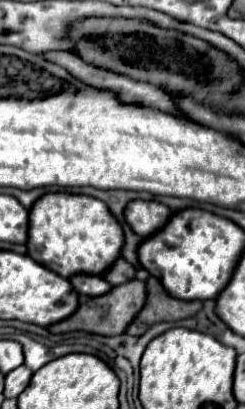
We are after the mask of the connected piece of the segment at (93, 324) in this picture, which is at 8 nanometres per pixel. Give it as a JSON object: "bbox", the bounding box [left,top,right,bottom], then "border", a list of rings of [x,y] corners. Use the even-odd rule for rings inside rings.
{"bbox":[47,279,145,335],"border":[[[131,279],[123,285],[113,287],[111,291],[107,291],[105,295],[99,295],[99,297],[81,295],[77,311],[71,317],[67,317],[47,329],[49,329],[49,333],[87,331],[87,333],[97,333],[97,335],[121,335],[125,331],[125,327],[131,323],[131,319],[137,315],[137,311],[143,307],[143,301],[145,301],[145,283]]]}

